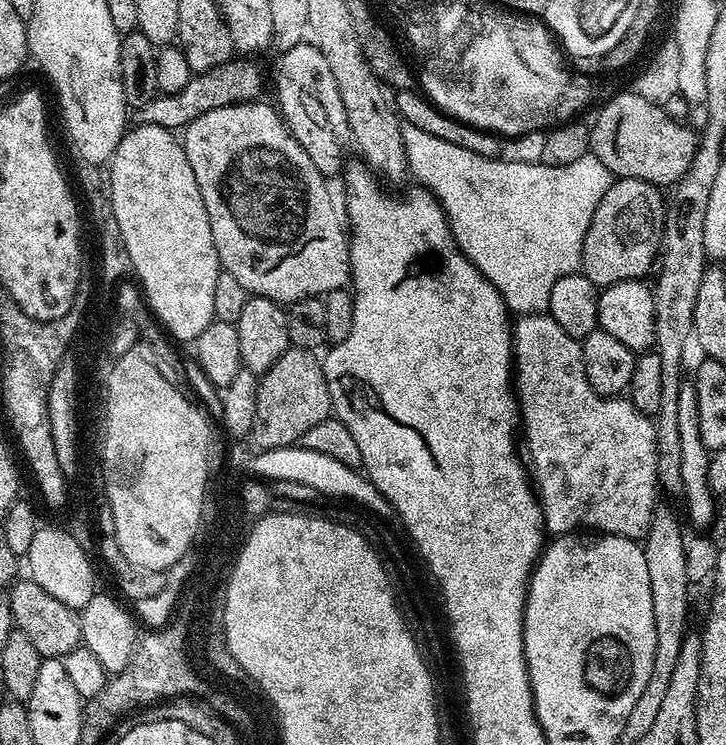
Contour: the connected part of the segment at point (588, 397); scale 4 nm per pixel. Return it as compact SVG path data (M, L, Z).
M551 314L520 316L515 321L512 358L522 444L528 447L526 464L540 497L545 529L552 534L572 534L577 530L588 530L584 528L596 528L592 530L600 534L643 541L652 511L658 506L653 417L638 411L623 395L600 396L592 389L586 378L581 341L566 334Z

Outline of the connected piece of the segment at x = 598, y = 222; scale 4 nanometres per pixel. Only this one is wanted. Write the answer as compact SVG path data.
M638 178L613 179L610 190L602 194L602 202L590 218L586 238L582 242L580 272L603 290L612 284L638 280L653 271L662 252L666 200L660 197L657 185Z

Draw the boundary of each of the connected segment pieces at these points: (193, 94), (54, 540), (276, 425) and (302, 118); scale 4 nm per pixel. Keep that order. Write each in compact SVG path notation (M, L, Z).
M233 58L209 72L193 75L182 90L174 94L158 94L146 106L135 109L134 116L141 124L153 124L169 130L183 130L194 118L202 118L206 110L218 110L231 104L246 104L257 99L264 88L264 72L252 58Z
M37 527L34 542L30 542L30 550L26 557L26 568L29 568L30 578L66 606L77 610L84 608L92 596L97 595L96 572L92 569L90 556L83 552L71 534L63 527Z
M290 346L284 351L282 358L278 358L278 362L274 362L274 366L270 366L270 370L266 370L259 377L257 405L250 433L250 440L257 444L255 446L257 449L295 445L297 442L303 441L306 430L310 430L310 426L318 426L318 422L327 420L333 415L330 390L326 386L326 378L324 377L324 365L316 355L315 351Z
M305 42L294 46L290 50L279 53L278 59L280 61L276 64L276 100L275 103L278 105L278 111L280 117L284 119L284 125L290 130L290 134L300 145L302 150L306 150L306 154L310 154L310 162L314 162L314 166L318 166L318 170L325 174L331 174L331 172L339 173L341 169L345 167L346 159L344 160L344 155L347 154L348 148L350 152L350 145L352 144L352 131L350 126L346 122L346 108L342 106L342 96L338 94L338 82L334 82L334 73L330 70L330 62L326 62L326 58L323 54L318 51L316 45L311 42Z

